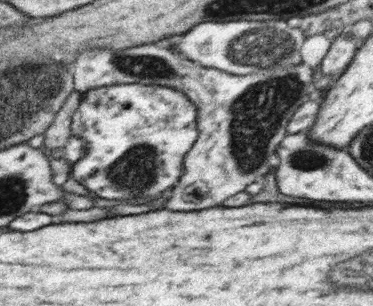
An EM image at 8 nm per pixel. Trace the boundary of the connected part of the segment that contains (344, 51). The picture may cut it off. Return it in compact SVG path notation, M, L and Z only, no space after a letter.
M349 28L335 40L329 51L320 63L320 69L325 76L341 76L343 71L349 66L355 52L354 39L349 34Z

